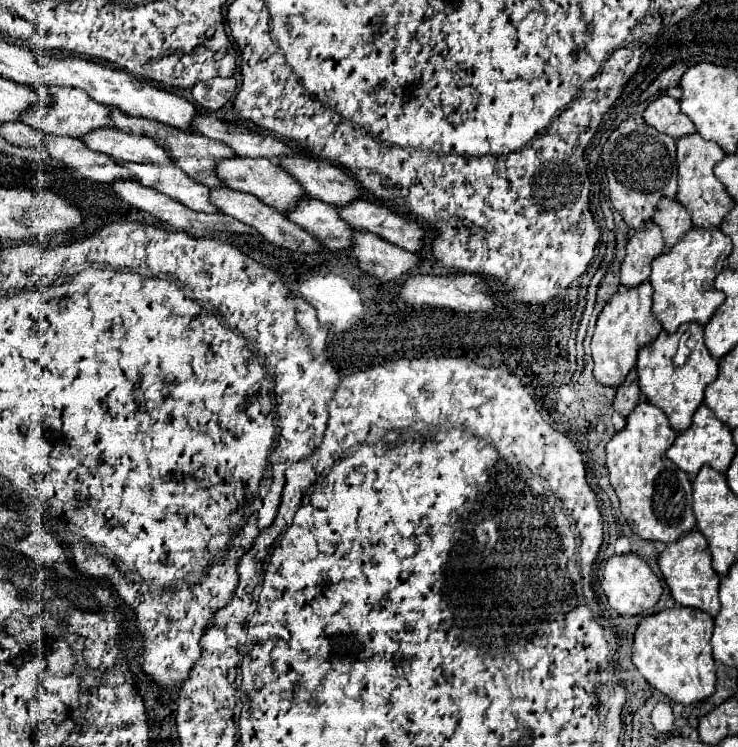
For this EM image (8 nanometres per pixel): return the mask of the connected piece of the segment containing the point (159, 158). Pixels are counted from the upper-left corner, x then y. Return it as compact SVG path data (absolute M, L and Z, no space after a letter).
M92 131L82 139L92 151L106 153L116 161L132 161L132 163L156 163L156 165L172 165L174 159L150 137L114 131Z

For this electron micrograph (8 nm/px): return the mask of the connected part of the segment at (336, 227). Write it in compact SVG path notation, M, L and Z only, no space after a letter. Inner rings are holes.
M302 199L302 203L298 203L294 211L286 213L286 217L300 227L306 227L306 231L312 231L312 235L318 235L330 251L348 251L354 247L356 227L338 215L336 205L318 199Z

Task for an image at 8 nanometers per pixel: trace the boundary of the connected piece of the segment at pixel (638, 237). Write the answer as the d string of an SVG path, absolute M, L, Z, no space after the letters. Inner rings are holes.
M648 223L646 231L632 233L626 245L626 259L620 269L620 283L624 287L638 287L650 279L650 265L664 253L664 239L660 227Z

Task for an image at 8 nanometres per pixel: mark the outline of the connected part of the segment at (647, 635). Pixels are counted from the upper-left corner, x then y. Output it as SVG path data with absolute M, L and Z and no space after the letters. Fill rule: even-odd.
M690 607L664 609L656 615L644 617L638 625L632 663L654 689L674 703L692 705L704 701L716 691L716 663L710 647L712 631L714 619L704 611Z

